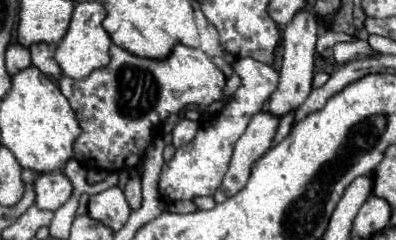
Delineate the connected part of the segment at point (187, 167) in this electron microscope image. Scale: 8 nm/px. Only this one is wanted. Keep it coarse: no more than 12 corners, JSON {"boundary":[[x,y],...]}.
{"boundary":[[233,59],[241,85],[163,165],[163,199],[213,195],[249,119],[277,89],[271,65]]}

